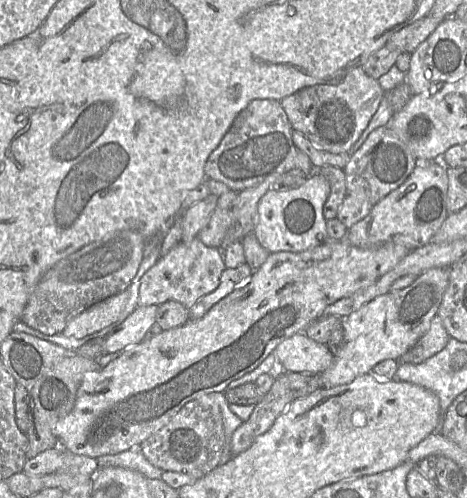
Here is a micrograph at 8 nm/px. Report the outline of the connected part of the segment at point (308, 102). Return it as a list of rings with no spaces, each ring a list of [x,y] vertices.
[[[362,67],[352,69],[339,84],[306,87],[283,98],[280,103],[293,130],[306,136],[317,148],[348,153],[379,108],[385,91]]]

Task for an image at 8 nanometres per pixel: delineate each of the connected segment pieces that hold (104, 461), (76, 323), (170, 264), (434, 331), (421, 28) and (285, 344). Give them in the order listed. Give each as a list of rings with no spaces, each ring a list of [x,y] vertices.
[[[131,448],[122,452],[97,457],[98,466],[122,467],[138,471],[148,479],[161,479],[163,471],[152,465],[139,448]]]
[[[128,290],[99,301],[68,322],[61,334],[81,339],[116,322],[129,298]]]
[[[198,237],[189,243],[180,242],[167,254],[160,256],[157,263],[142,277],[138,306],[159,306],[173,300],[190,310],[200,298],[218,287],[225,268],[221,249],[204,245]]]
[[[436,315],[427,332],[399,359],[398,363],[419,364],[440,352],[448,343],[450,336],[442,320]]]
[[[428,16],[417,20],[394,33],[385,47],[396,48],[402,52],[411,54],[429,37],[442,21],[443,19]]]
[[[303,332],[284,339],[275,348],[274,354],[278,359],[278,368],[302,374],[320,374],[334,359],[326,344],[312,340]]]

